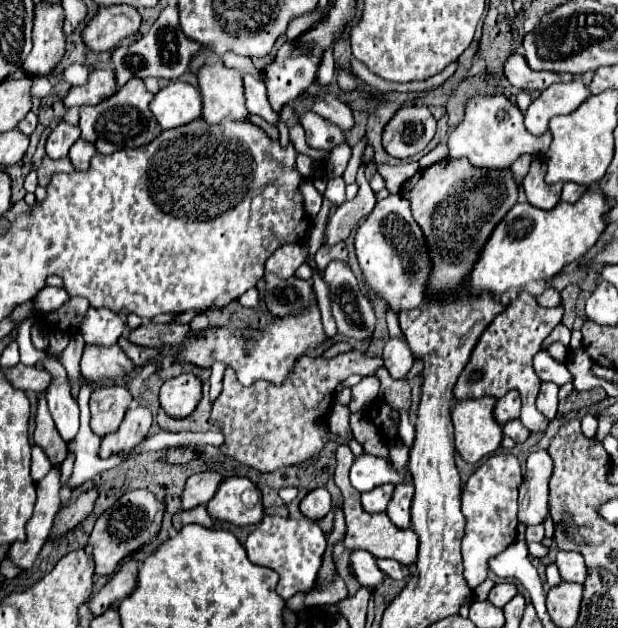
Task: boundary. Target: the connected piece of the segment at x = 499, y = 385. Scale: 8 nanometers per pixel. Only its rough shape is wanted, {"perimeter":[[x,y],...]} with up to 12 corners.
{"perimeter":[[520,293],[478,339],[456,399],[522,391],[520,421],[546,431],[532,359],[562,321]]}

